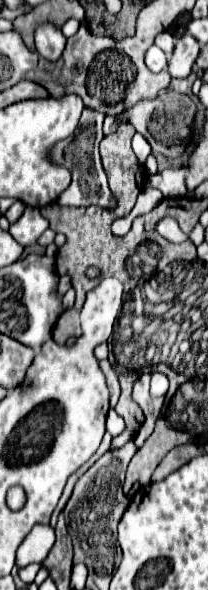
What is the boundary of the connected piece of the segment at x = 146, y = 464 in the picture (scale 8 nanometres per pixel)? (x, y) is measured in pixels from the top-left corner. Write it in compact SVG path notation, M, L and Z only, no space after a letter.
M159 418L153 434L145 440L145 444L137 450L137 454L133 456L129 468L127 468L127 478L123 484L123 490L129 492L131 486L139 480L141 484L149 484L151 482L151 474L157 468L157 464L163 460L163 456L179 446L185 444L189 440L189 434L183 430L173 428L165 418Z

